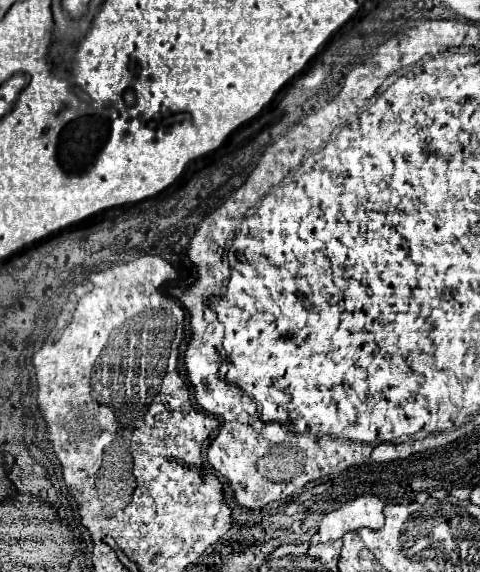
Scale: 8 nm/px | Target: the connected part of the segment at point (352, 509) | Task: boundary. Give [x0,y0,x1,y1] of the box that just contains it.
[319,495,385,543]

